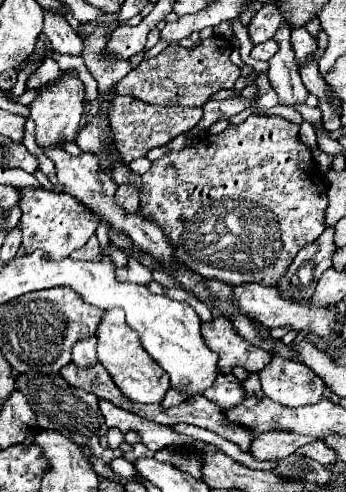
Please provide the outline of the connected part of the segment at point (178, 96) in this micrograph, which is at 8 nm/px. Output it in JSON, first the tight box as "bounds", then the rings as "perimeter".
{"bounds":[117,37,241,107],"perimeter":[[[223,37],[201,41],[195,49],[169,47],[153,59],[143,59],[127,77],[117,83],[119,95],[131,95],[153,105],[185,105],[203,107],[203,103],[219,89],[231,89],[241,69],[229,59],[231,45]]]}

